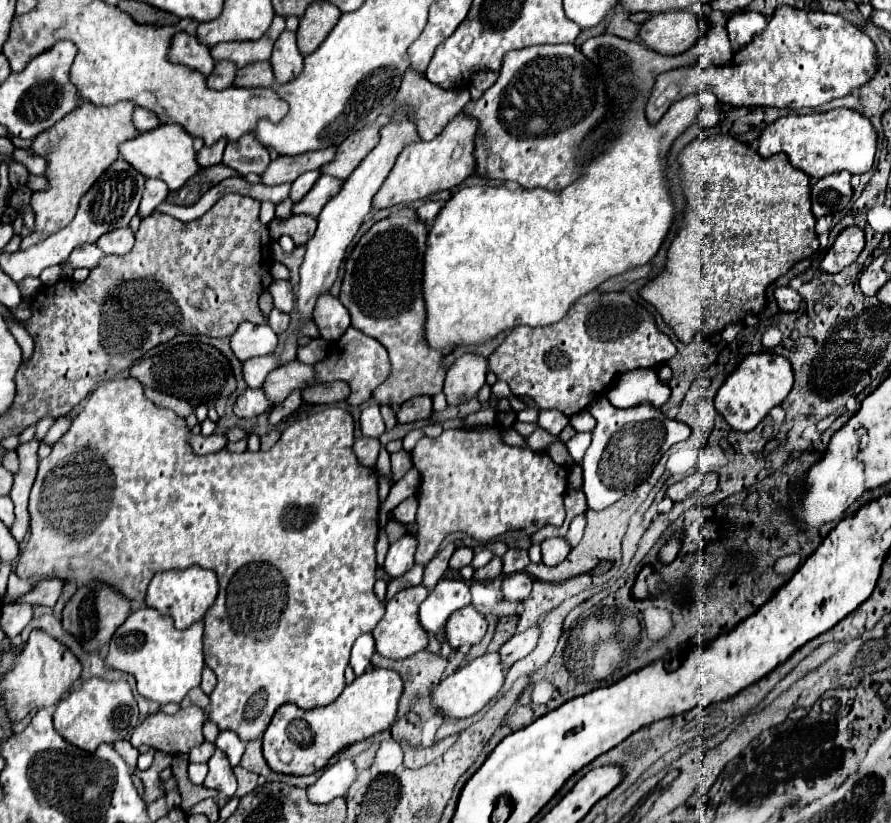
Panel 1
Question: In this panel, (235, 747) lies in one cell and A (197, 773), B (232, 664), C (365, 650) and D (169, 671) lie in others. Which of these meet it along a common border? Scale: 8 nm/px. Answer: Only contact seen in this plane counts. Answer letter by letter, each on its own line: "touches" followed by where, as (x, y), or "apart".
A: apart
B: touches (234, 733)
C: apart
D: apart

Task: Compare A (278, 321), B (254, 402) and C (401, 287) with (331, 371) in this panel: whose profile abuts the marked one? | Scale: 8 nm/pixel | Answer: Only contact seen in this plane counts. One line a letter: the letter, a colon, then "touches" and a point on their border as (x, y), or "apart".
A: apart
B: apart
C: touches (387, 356)

